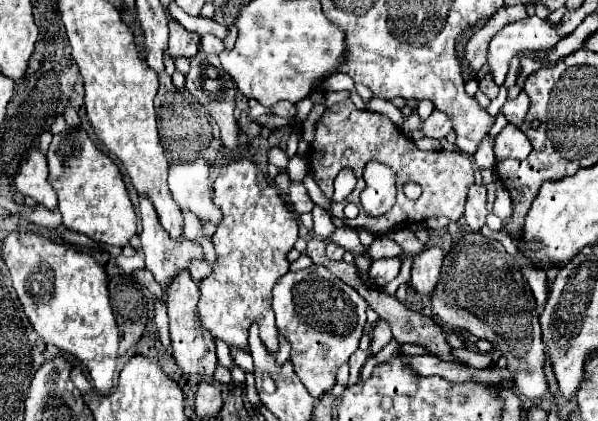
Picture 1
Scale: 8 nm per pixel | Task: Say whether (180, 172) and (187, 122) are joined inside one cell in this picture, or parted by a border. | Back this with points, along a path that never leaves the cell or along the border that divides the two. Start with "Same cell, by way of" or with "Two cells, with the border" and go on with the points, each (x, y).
Two cells, with the border (170, 164), (175, 164), (178, 162), (191, 162), (200, 159), (201, 157), (207, 158), (212, 163)

